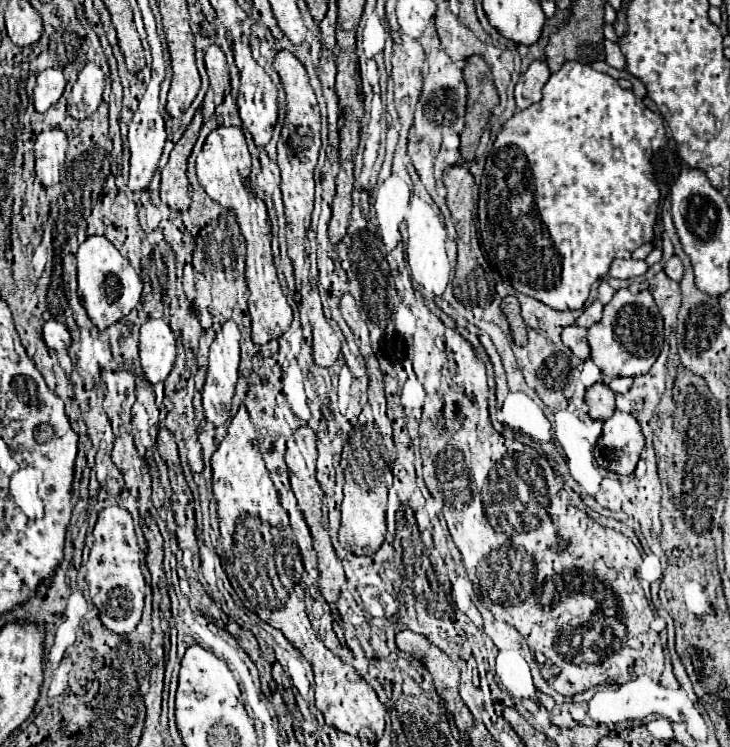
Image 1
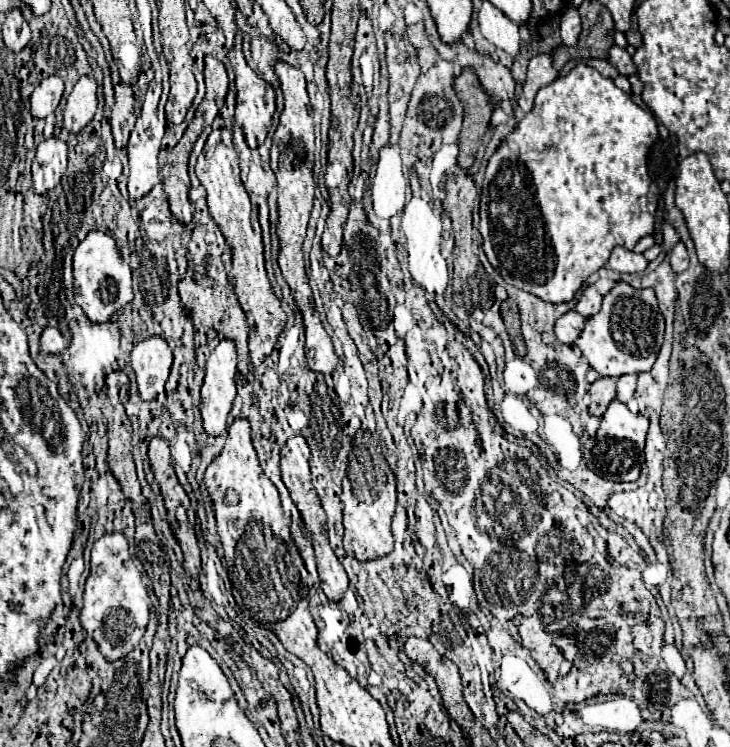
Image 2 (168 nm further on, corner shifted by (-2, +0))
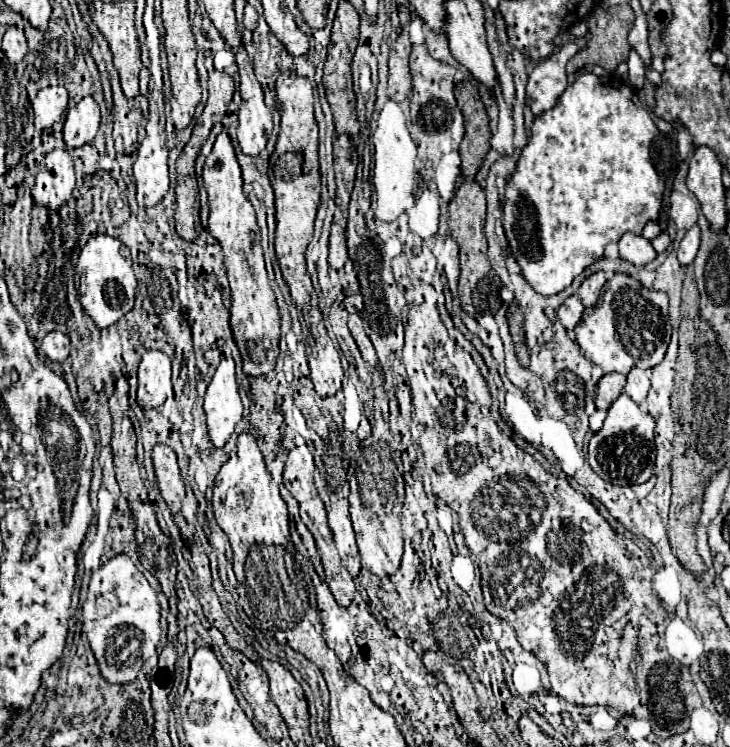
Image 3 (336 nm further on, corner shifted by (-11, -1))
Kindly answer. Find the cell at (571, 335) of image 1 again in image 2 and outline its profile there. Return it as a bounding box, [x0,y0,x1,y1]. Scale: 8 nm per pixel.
[553,311,585,345]

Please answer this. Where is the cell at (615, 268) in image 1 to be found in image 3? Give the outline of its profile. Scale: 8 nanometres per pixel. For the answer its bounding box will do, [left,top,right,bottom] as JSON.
[618,232,656,266]

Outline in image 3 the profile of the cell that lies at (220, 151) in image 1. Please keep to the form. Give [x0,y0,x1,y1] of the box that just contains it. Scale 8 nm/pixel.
[202,132,280,376]

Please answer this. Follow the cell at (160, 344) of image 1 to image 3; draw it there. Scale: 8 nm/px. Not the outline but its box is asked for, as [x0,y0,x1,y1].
[138,350,172,408]

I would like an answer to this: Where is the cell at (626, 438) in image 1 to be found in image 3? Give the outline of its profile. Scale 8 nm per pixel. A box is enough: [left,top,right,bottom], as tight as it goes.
[588,394,656,484]

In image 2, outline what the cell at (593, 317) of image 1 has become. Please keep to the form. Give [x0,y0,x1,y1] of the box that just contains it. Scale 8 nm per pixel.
[575,285,601,317]

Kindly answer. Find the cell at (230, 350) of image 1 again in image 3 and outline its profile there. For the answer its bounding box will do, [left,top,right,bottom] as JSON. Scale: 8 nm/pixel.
[204,358,242,448]

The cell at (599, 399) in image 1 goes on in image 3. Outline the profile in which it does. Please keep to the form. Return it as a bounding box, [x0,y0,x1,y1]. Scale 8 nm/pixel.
[596,372,626,410]

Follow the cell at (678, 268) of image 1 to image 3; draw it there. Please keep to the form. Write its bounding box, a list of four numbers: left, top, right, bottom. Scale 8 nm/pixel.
[678,226,700,266]

